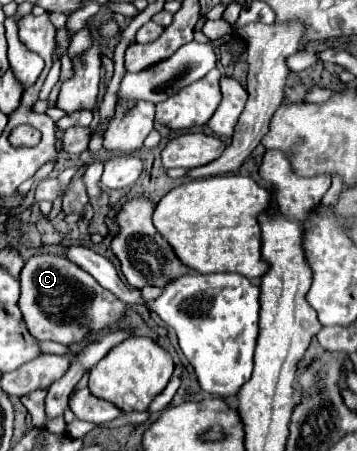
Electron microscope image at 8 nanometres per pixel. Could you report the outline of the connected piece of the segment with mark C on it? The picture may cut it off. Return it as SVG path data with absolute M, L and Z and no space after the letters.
M41 252L31 256L19 274L19 284L21 298L17 306L23 312L29 332L37 336L37 340L53 340L63 346L79 344L91 334L99 334L121 322L129 308L113 292L105 290L89 272L55 254Z

